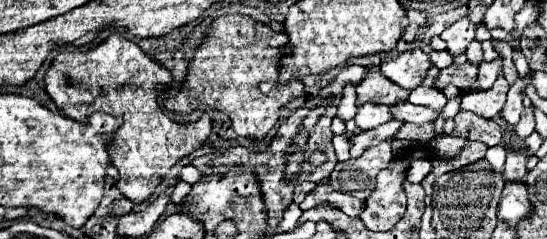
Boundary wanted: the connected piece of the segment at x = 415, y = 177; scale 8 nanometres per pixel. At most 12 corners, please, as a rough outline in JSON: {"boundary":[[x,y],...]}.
{"boundary":[[416,160],[406,180],[420,184],[430,172],[430,160]]}

